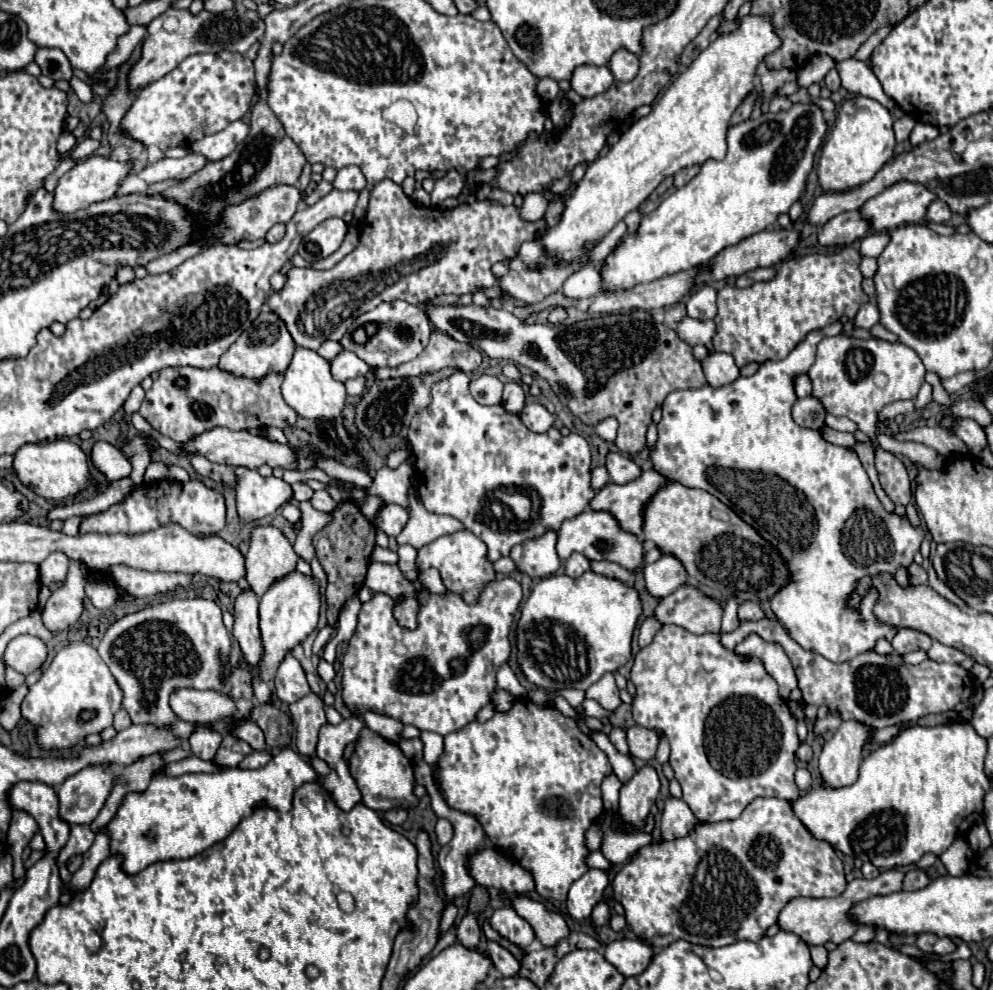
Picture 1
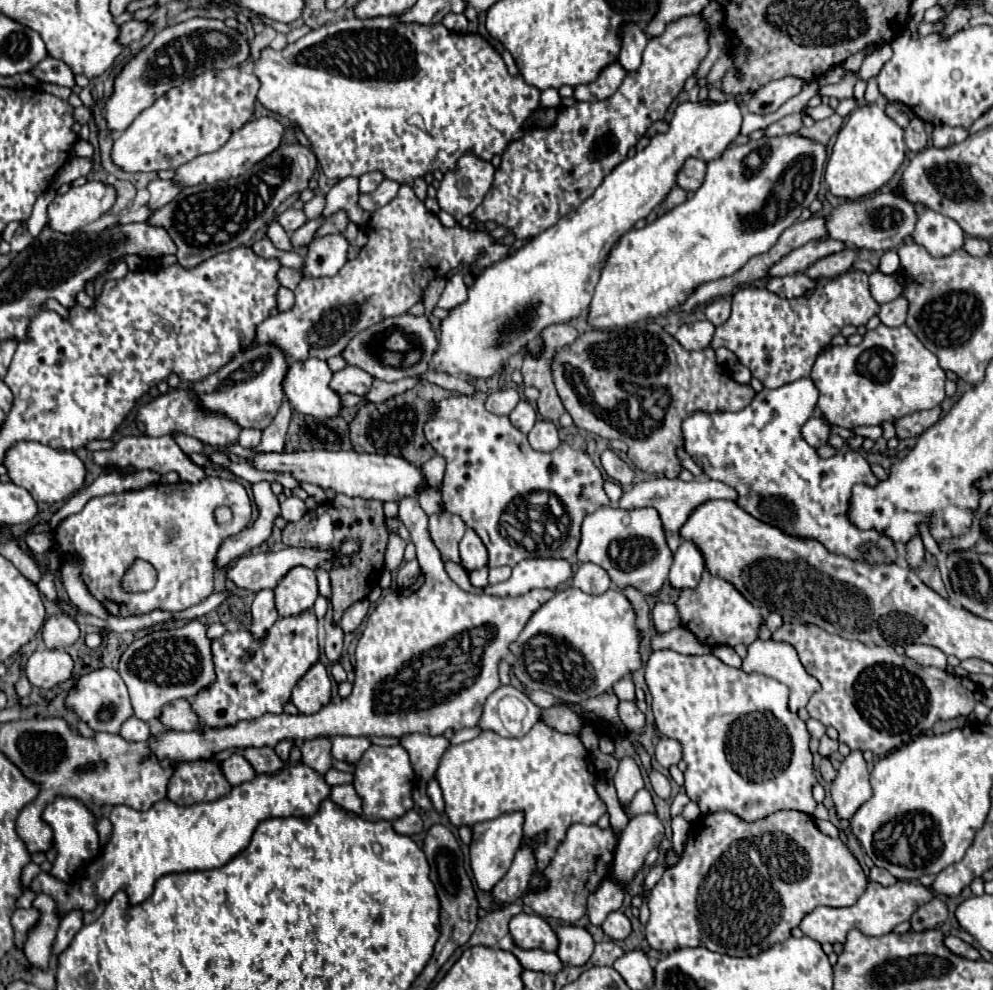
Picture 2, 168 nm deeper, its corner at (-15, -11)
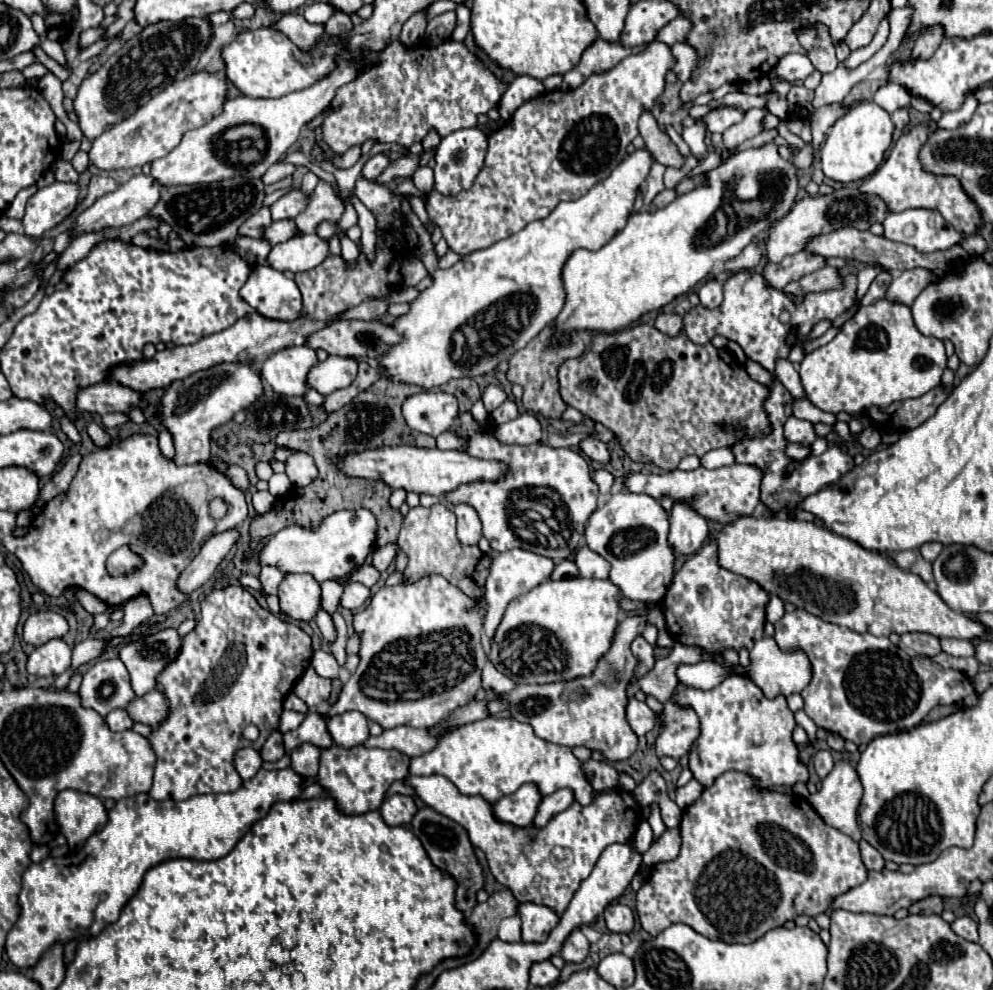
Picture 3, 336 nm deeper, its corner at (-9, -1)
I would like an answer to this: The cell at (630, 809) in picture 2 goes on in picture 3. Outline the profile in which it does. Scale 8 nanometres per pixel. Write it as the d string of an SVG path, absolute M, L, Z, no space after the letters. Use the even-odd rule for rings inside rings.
M651 803L651 813L649 813L649 825L651 825L651 829L653 829L653 833L655 833L655 839L657 837L661 837L661 833L665 831L665 823L663 823L663 819L661 819L661 813L659 813L659 805L657 803Z

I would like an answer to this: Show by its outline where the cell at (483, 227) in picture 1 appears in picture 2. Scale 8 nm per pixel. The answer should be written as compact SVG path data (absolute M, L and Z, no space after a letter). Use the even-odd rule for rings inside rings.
M401 185L391 203L371 213L367 235L369 241L359 257L347 261L335 277L303 277L295 289L295 307L265 319L257 327L251 347L273 343L289 363L307 357L325 361L339 355L359 331L407 313L409 307L421 301L423 289L435 275L447 275L447 271L459 263L473 265L473 273L479 273L487 263L495 263L495 259L511 253L509 247L495 245L493 237L483 231L467 231L459 225L445 229L439 219L425 209L409 185Z

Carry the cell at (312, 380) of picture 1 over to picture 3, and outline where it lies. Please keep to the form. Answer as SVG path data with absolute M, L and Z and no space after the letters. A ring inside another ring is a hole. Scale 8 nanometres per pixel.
M307 345L281 349L263 363L261 377L281 395L303 397L309 391L307 373L317 363L315 351Z

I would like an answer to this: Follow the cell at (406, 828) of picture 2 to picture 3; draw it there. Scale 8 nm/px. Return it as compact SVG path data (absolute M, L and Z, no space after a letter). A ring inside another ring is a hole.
M391 795L385 799L379 811L387 825L409 825L413 815L417 813L417 807L413 803L413 797Z

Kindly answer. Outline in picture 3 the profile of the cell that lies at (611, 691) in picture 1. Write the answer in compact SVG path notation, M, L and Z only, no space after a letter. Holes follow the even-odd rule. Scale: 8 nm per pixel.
M631 697L629 703L627 703L627 709L625 709L625 715L627 715L627 721L629 721L631 729L637 735L645 735L647 731L653 729L655 713L643 701L637 701L635 697Z

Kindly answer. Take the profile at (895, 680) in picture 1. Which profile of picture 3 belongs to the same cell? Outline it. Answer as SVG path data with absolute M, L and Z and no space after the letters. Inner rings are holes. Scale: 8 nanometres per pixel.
M801 609L785 613L775 623L773 637L785 651L801 647L813 665L813 679L801 691L805 713L817 727L857 745L867 745L873 737L885 733L911 729L919 725L933 707L959 703L975 691L961 671L943 669L927 657L911 657L887 637L841 629Z

